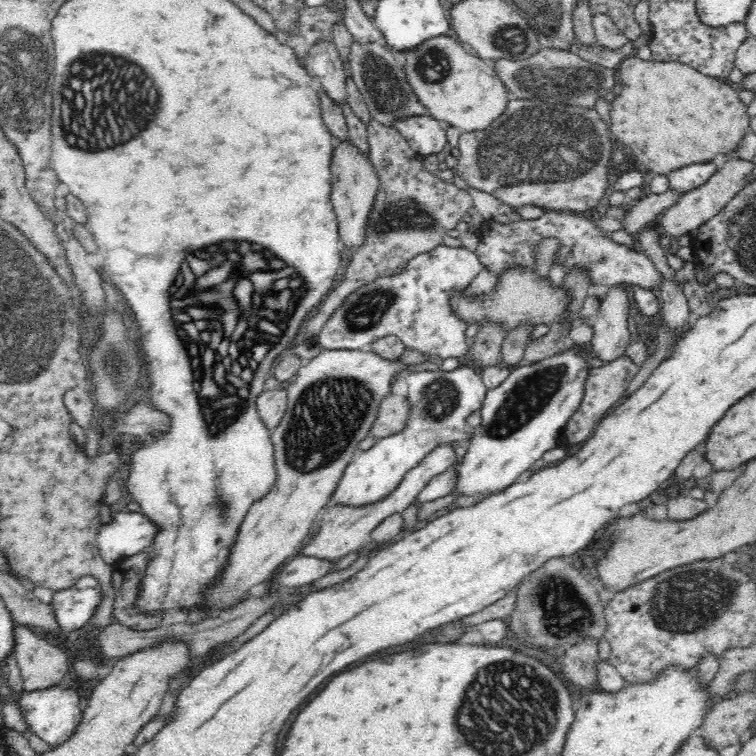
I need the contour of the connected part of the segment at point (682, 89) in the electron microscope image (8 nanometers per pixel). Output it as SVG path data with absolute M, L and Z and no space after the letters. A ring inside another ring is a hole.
M635 54L634 56L625 58L616 68L620 74L620 82L622 82L622 90L615 97L610 97L610 132L612 132L613 142L620 142L624 146L630 146L632 154L635 156L636 163L646 168L648 176L652 174L667 175L671 170L676 170L691 164L711 161L718 154L728 155L728 152L736 150L741 144L741 138L746 133L750 132L749 116L747 106L738 99L737 88L719 82L717 78L708 76L700 72L698 69L693 69L690 65L676 61L655 61L654 59L642 60Z

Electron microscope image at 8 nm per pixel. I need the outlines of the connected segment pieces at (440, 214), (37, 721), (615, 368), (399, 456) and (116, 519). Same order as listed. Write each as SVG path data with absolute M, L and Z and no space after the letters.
M371 116L367 120L366 140L368 157L375 166L379 187L367 216L364 242L352 248L352 258L346 262L348 270L344 272L344 280L326 294L316 312L302 324L302 340L318 336L330 316L350 294L379 278L396 277L403 273L414 257L442 246L445 239L453 235L456 224L462 222L462 216L475 212L468 191L456 187L456 202L442 202L446 198L446 186L442 180L436 177L426 178L428 182L422 182L420 174L424 174L424 164L420 160L421 155L412 150L396 128L384 125Z
M61 683L38 690L22 691L18 696L18 706L28 730L48 743L52 748L66 742L83 718L82 694L76 686L61 686Z
M622 356L603 366L587 366L587 374L583 380L583 395L579 406L570 415L561 430L560 442L566 443L568 447L580 444L592 437L598 423L606 416L606 411L624 396L627 387L639 371L639 366L634 364L627 356Z
M463 365L455 370L414 371L406 374L404 380L408 386L408 396L405 397L409 406L405 423L399 431L393 431L392 435L378 439L378 442L370 450L360 451L352 456L352 460L346 466L346 470L334 490L338 504L364 506L364 504L372 504L376 500L382 500L399 485L404 474L418 466L436 446L452 441L462 441L467 444L472 438L466 418L482 406L487 389L476 367Z
M118 512L95 534L99 555L114 565L119 559L149 552L156 544L160 527L156 521L140 512Z

